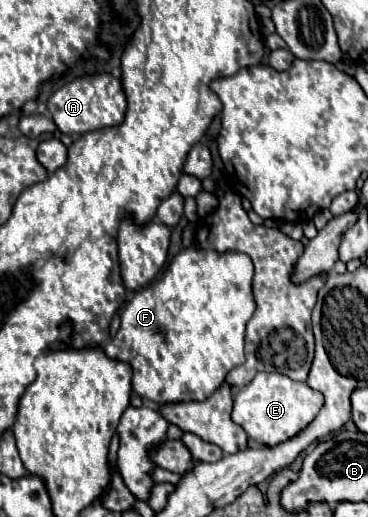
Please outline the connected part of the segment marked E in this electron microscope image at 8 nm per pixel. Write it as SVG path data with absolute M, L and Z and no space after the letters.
M261 372L235 396L231 418L247 432L249 438L265 446L275 446L303 430L319 414L321 406L323 394L309 388L305 382L295 382L277 372Z

